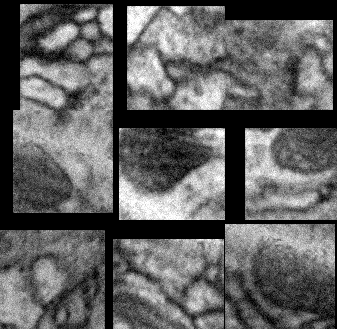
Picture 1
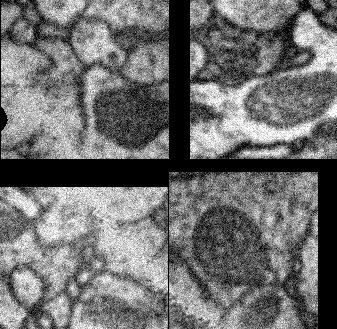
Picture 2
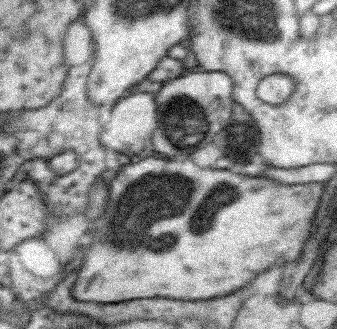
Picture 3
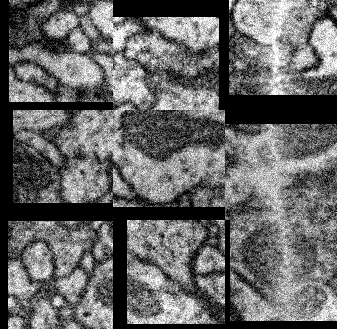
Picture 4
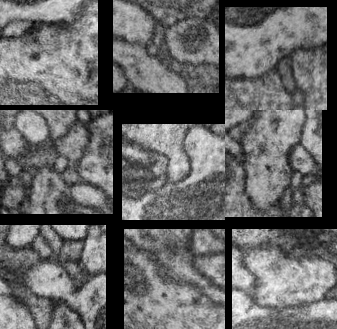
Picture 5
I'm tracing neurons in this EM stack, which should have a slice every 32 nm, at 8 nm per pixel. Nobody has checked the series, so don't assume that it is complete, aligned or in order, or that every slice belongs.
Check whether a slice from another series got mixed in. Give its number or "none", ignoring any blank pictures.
3

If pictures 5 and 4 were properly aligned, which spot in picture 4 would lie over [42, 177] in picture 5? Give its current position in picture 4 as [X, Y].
[37, 316]

